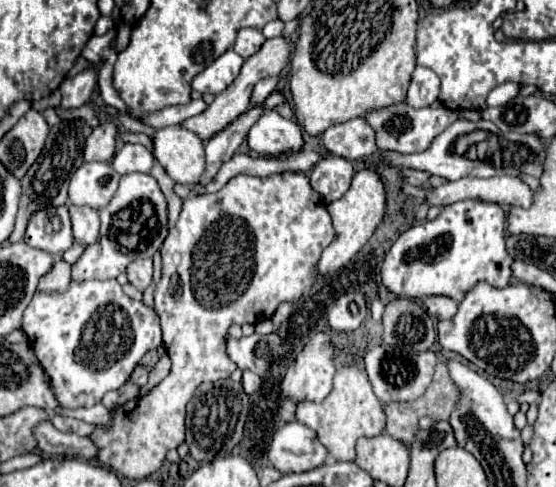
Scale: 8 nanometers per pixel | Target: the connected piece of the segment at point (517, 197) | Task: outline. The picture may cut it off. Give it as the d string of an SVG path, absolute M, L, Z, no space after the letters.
M495 175L487 179L471 177L471 179L457 179L449 181L437 189L433 189L427 197L429 205L449 205L465 199L479 199L491 201L505 207L531 207L535 191L521 181L519 177L509 175Z

